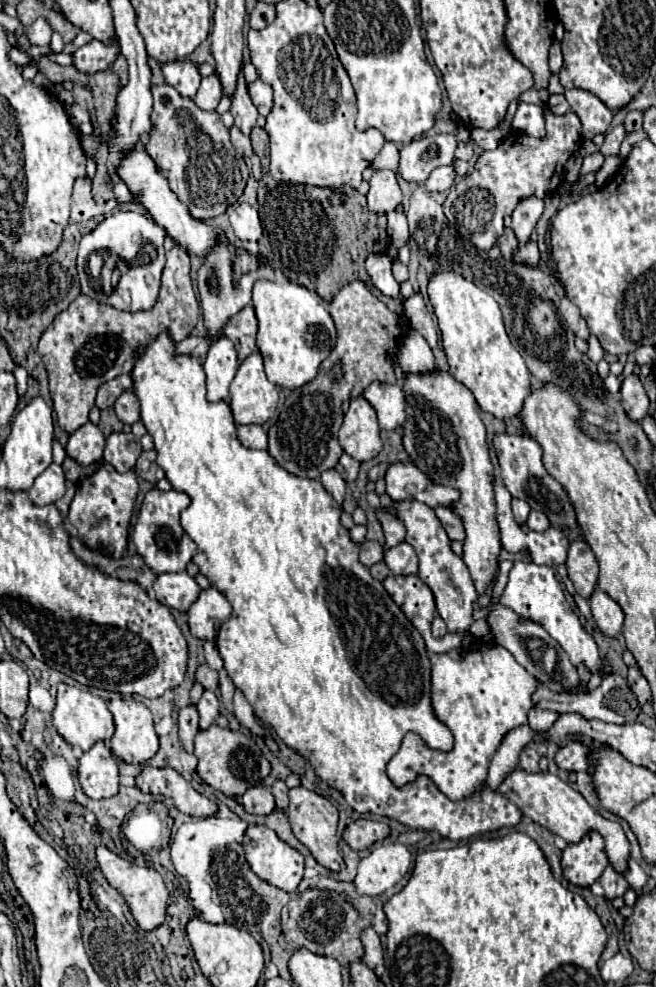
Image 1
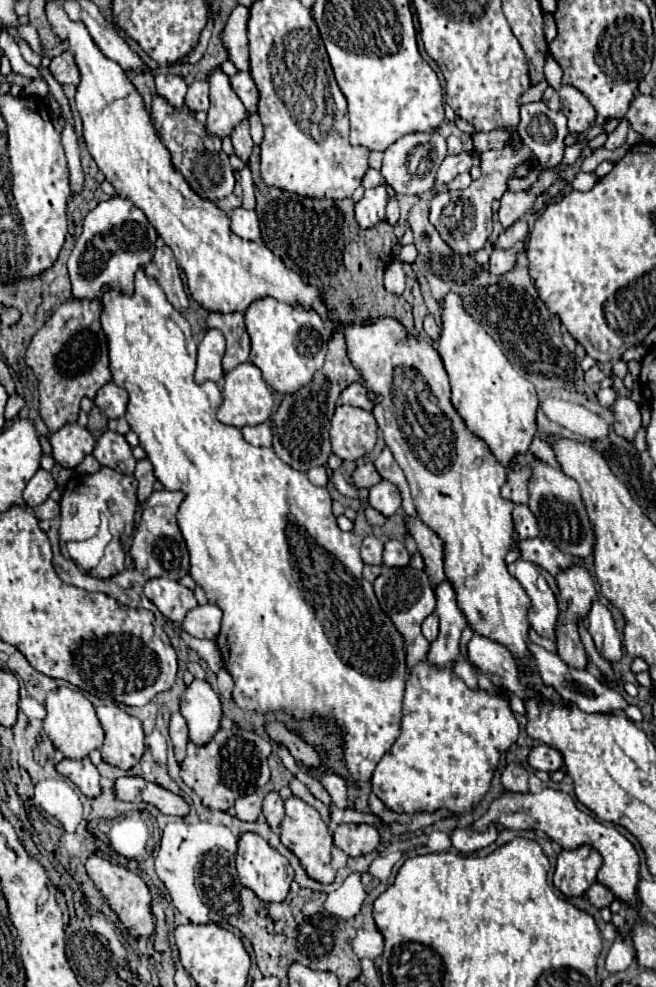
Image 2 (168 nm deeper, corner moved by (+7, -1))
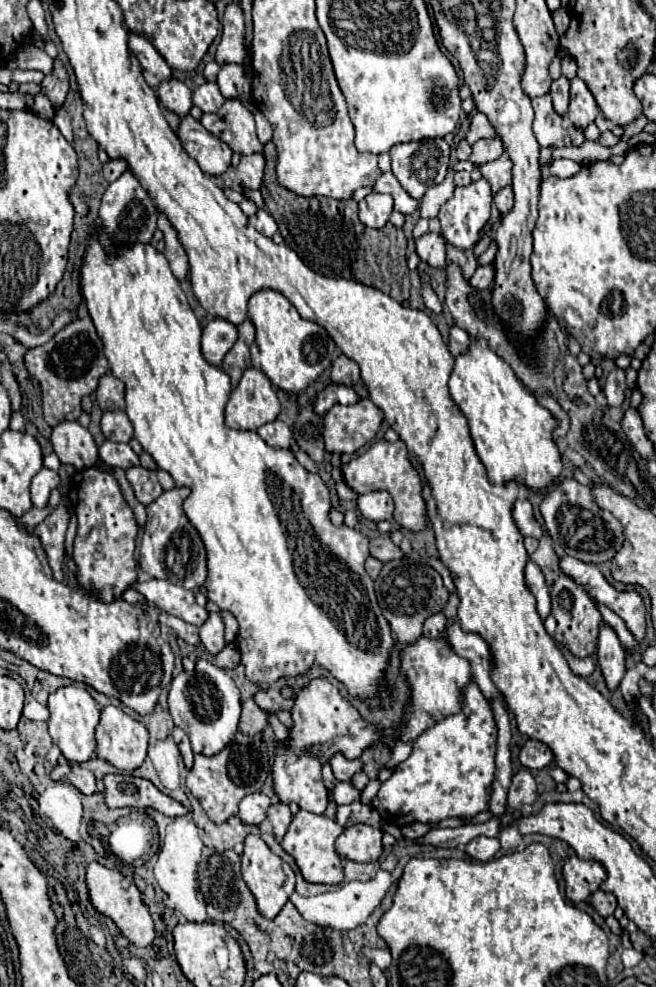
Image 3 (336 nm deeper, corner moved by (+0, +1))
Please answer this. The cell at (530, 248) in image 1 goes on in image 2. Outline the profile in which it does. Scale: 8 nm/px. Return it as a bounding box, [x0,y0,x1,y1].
[487,249,517,275]

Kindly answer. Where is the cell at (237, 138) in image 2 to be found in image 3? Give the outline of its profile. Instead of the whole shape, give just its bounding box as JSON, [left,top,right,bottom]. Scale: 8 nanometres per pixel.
[236,153,264,189]

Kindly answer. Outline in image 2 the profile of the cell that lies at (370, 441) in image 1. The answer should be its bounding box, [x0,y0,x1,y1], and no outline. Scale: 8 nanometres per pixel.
[331,405,377,461]

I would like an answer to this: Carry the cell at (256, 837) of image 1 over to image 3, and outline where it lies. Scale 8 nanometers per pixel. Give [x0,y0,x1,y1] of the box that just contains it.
[242,835,294,919]

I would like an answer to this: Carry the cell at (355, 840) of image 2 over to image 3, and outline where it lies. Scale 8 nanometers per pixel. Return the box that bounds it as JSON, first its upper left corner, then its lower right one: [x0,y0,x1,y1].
[336,825,382,861]

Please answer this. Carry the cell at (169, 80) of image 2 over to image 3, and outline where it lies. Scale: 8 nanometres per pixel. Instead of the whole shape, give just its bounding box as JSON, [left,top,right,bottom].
[158,79,192,115]

